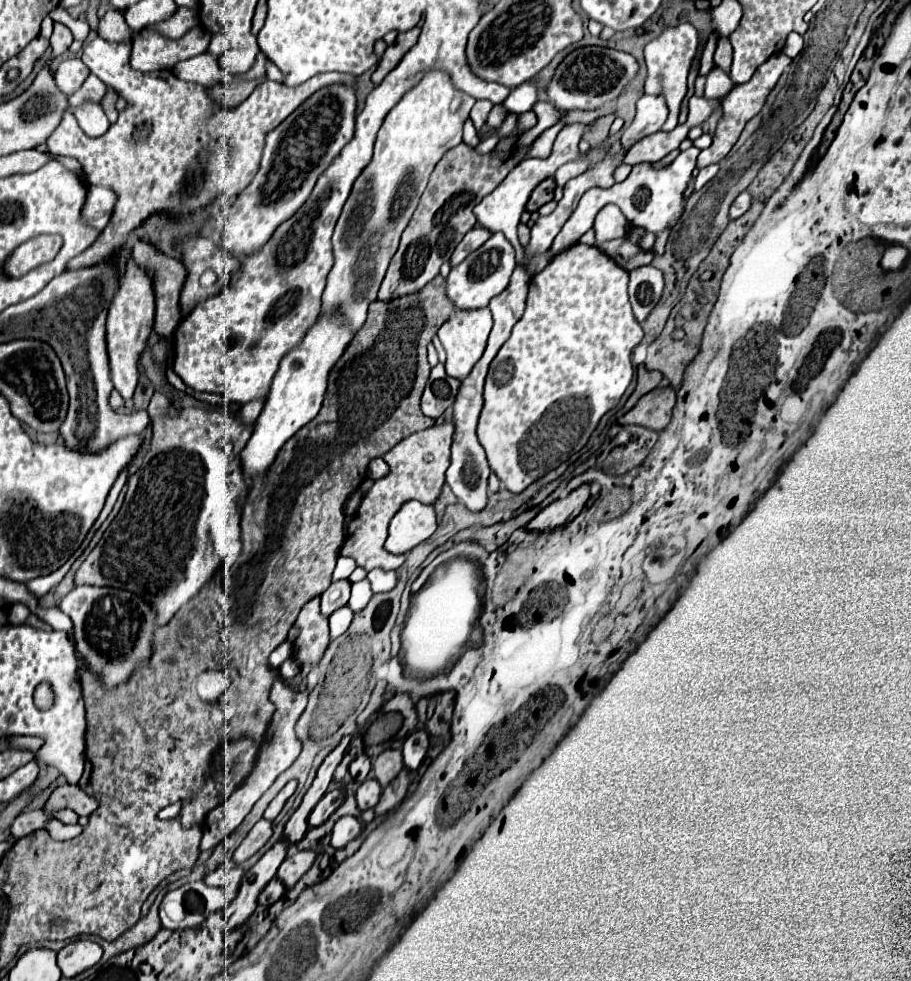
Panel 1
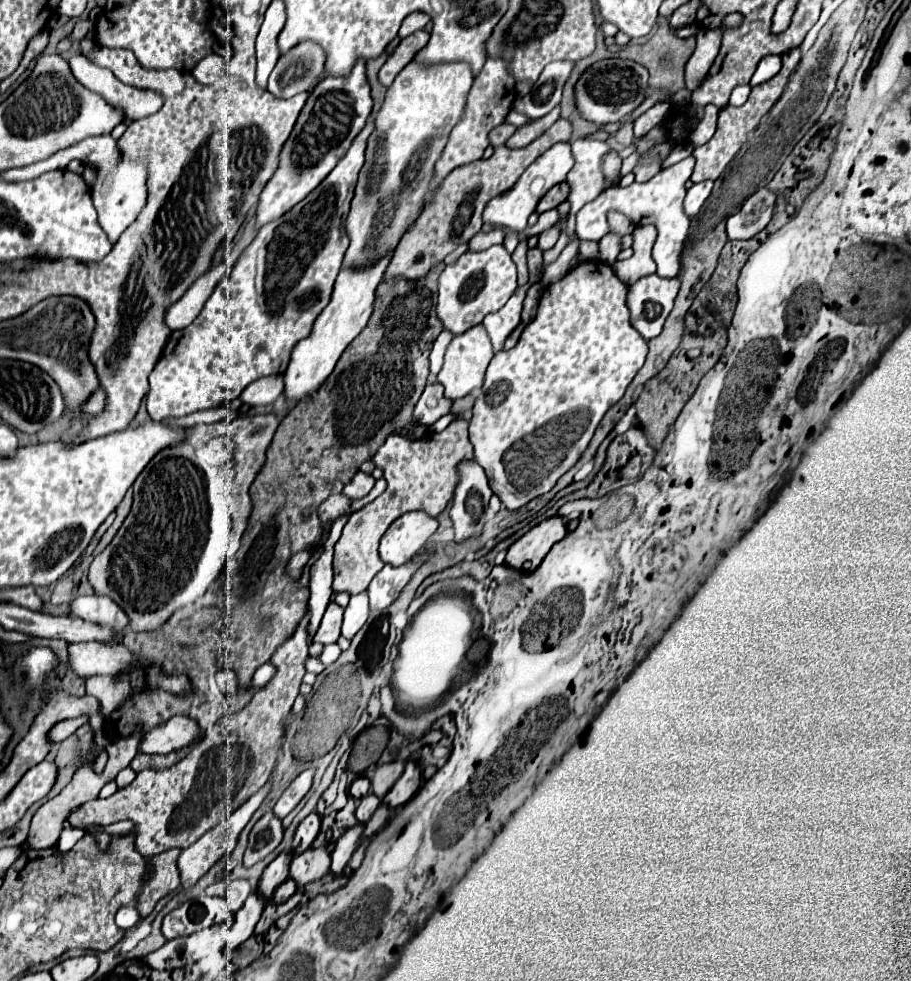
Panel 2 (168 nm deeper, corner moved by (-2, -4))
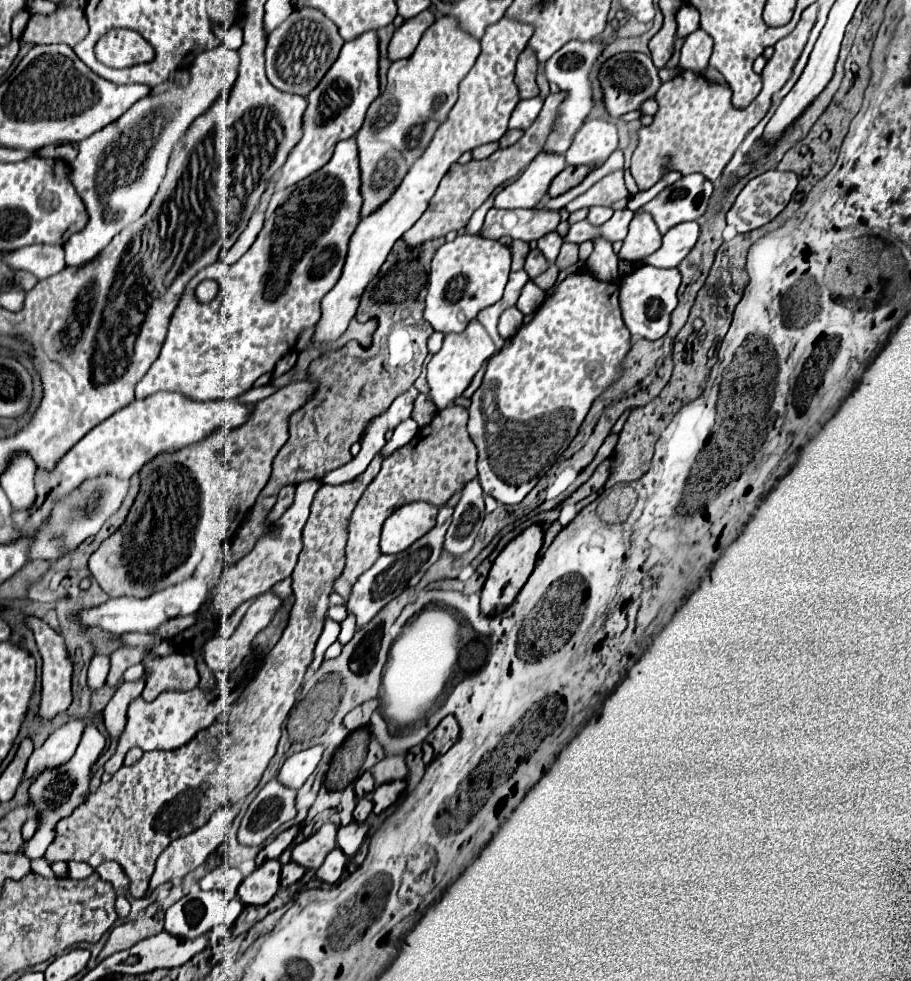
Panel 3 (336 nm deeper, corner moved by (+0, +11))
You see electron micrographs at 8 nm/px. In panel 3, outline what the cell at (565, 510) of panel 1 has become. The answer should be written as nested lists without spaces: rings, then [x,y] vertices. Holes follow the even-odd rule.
[[[535,524],[535,526],[529,526],[525,532],[521,532],[515,540],[511,540],[503,548],[503,552],[497,556],[497,560],[489,572],[489,578],[483,586],[483,592],[481,592],[481,612],[485,616],[501,614],[509,604],[513,604],[515,596],[521,592],[523,584],[527,582],[527,578],[531,576],[531,572],[535,568],[541,546],[543,546],[543,528]]]

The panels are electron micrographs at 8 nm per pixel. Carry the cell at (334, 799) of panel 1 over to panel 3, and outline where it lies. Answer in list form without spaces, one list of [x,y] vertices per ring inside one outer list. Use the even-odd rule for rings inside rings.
[[[293,826],[293,828],[289,828],[289,830],[285,830],[285,832],[281,832],[271,844],[267,844],[259,854],[257,854],[257,858],[255,858],[255,862],[257,862],[257,866],[261,866],[263,864],[263,860],[271,860],[271,858],[279,858],[281,856],[281,852],[291,844],[291,840],[297,836],[297,832],[299,832],[299,826]]]

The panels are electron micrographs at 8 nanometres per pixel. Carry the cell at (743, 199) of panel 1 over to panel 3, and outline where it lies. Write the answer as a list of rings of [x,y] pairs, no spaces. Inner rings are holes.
[[[769,170],[753,180],[747,182],[747,186],[741,190],[737,196],[733,208],[727,212],[727,224],[735,226],[737,232],[751,232],[755,228],[765,226],[771,222],[791,200],[791,194],[797,188],[797,176],[791,172],[779,172],[779,170]]]

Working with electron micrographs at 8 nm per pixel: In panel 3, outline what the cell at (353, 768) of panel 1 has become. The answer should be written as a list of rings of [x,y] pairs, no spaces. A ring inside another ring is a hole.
[[[363,772],[363,776],[355,782],[355,794],[359,798],[365,798],[369,792],[375,790],[375,784],[373,784],[373,776],[369,772]]]

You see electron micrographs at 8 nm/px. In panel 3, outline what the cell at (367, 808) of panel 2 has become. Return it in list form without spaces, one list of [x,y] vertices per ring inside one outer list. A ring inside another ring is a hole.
[[[367,798],[359,800],[359,804],[357,804],[355,812],[353,812],[353,818],[355,818],[355,822],[365,822],[365,820],[369,818],[371,810],[373,810],[373,804],[371,804]]]

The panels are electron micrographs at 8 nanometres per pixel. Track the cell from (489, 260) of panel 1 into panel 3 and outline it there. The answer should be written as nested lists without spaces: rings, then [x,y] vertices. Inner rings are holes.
[[[459,234],[453,242],[445,242],[435,252],[431,262],[423,318],[437,332],[463,332],[483,308],[501,300],[503,288],[509,278],[509,266],[511,252],[497,240]]]

